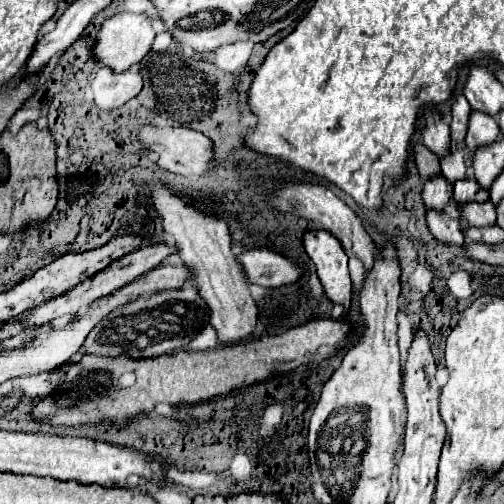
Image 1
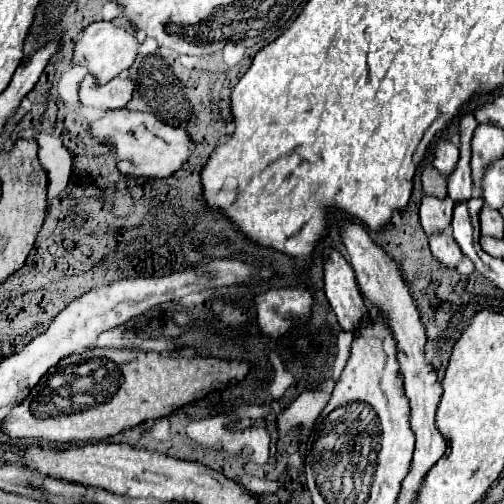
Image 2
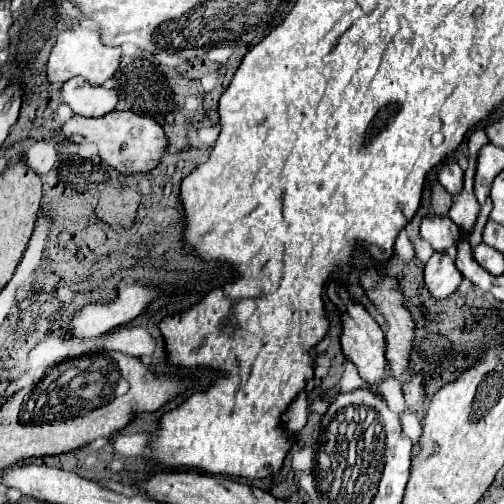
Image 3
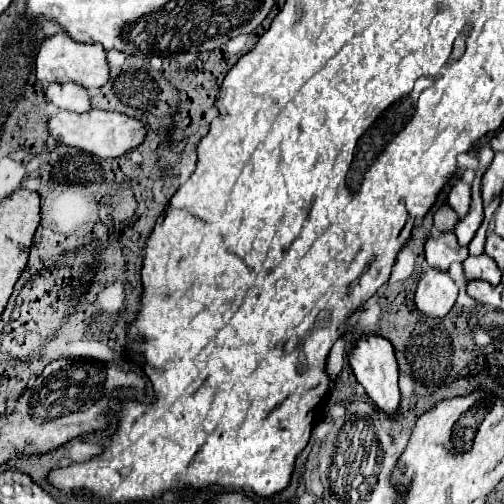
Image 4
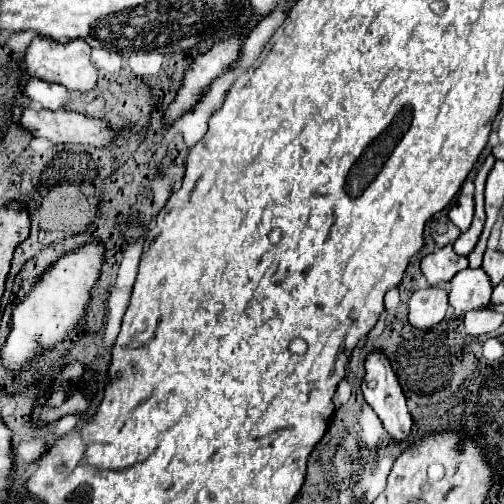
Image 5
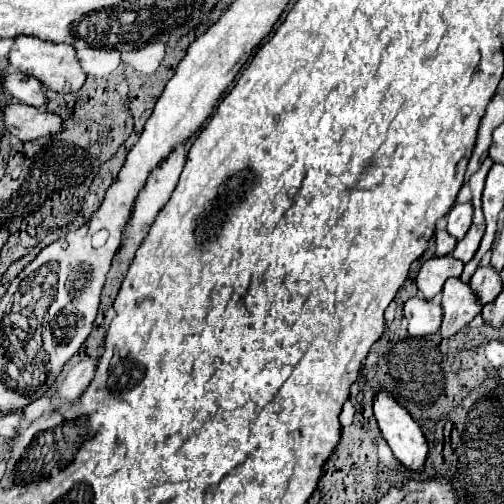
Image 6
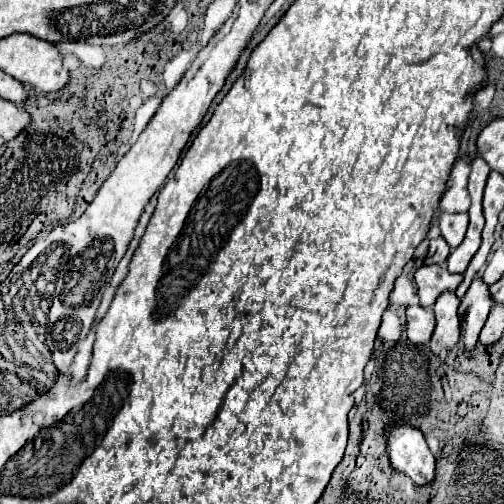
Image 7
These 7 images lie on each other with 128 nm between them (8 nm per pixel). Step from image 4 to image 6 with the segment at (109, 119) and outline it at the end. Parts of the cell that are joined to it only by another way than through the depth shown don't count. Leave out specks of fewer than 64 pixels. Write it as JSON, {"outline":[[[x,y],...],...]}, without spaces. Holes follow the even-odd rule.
{"outline":[[[20,102],[4,106],[4,126],[18,140],[34,140],[46,134],[56,134],[62,128],[62,120],[42,108],[32,108]]]}

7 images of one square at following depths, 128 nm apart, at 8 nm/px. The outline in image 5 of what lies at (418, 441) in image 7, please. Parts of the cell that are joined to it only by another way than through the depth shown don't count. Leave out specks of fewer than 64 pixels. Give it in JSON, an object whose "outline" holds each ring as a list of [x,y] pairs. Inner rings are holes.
{"outline":[[[374,352],[366,358],[366,376],[362,382],[362,392],[366,402],[372,406],[372,410],[378,414],[378,418],[382,420],[386,432],[396,440],[396,442],[404,442],[410,438],[412,428],[414,428],[414,420],[406,408],[406,396],[398,384],[396,374],[390,368],[388,358],[382,352]]]}

